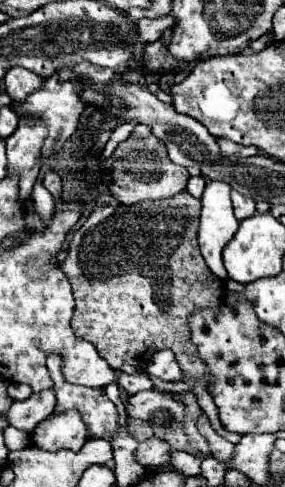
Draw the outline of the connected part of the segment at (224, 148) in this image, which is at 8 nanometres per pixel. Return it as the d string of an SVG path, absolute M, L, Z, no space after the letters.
M217 139L217 143L219 143L219 153L223 157L251 157L251 155L259 153L257 147L243 147L243 145L237 145L227 139Z

